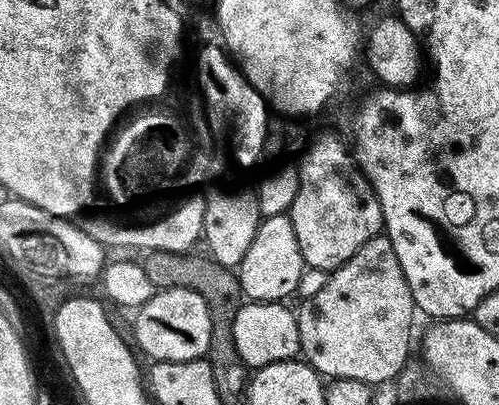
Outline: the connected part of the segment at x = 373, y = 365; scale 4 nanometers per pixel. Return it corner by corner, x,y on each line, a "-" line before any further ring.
375,235
350,261
336,268
327,276
325,287
318,290
310,299
316,311
295,312
300,338
299,354
321,377
328,379
349,379
362,381
369,385
395,380
400,370
409,362
408,334
412,331
412,315
417,314
416,306
410,293
410,285
406,285
406,277
402,277
402,265
398,265
398,257
394,253
394,245
390,245
387,235

